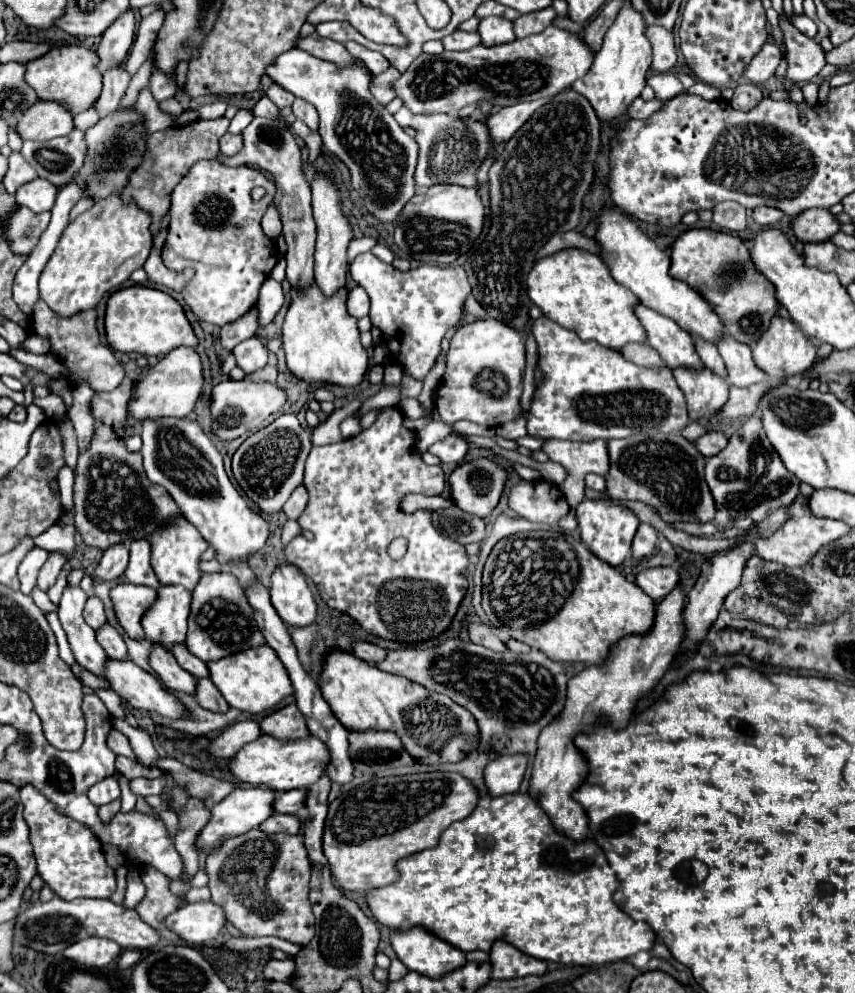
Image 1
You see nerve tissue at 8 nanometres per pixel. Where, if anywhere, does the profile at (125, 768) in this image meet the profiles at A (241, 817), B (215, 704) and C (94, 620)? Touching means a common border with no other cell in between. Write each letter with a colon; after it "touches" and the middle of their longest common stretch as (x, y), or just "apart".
A: apart
B: apart
C: apart

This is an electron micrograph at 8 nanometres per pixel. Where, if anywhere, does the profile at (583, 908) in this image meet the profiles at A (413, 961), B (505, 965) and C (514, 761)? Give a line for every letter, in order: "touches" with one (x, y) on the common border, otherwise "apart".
A: touches (433, 935)
B: touches (517, 949)
C: touches (505, 794)

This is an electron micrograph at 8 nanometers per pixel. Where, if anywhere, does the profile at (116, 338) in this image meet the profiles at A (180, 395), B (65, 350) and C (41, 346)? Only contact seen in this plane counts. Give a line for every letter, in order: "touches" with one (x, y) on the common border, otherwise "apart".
A: touches (176, 347)
B: touches (112, 348)
C: apart

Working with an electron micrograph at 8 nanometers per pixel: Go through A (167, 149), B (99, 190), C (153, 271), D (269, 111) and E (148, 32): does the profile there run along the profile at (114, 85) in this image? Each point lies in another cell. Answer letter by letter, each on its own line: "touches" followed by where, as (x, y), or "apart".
A: apart
B: touches (110, 111)
C: apart
D: apart
E: touches (126, 69)

